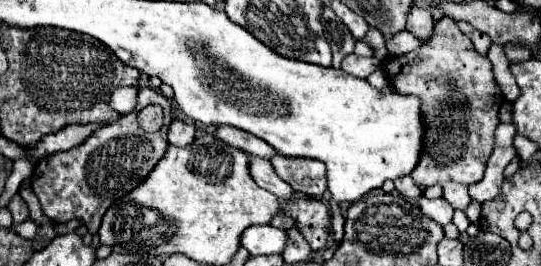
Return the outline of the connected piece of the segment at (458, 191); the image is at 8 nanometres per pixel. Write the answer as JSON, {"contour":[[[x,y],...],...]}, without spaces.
{"contour":[[[444,182],[442,184],[442,196],[450,202],[452,208],[464,210],[472,200],[468,198],[468,186],[456,184],[456,182]]]}

